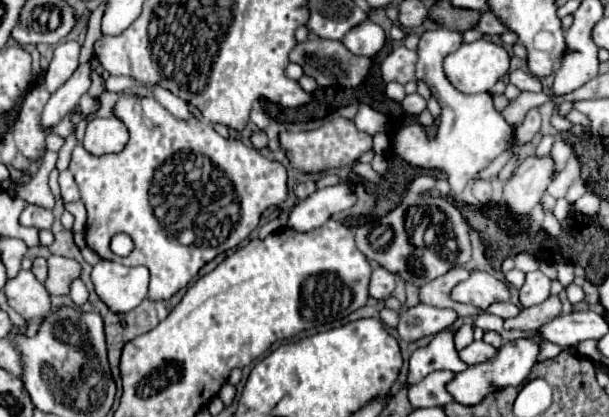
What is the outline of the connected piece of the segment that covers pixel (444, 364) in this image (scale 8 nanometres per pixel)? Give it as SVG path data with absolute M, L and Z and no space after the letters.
M446 327L444 331L436 333L428 345L412 353L410 367L408 367L408 379L406 379L408 387L416 385L428 373L438 371L438 369L448 369L454 373L466 369L466 365L460 361L458 351L454 347L454 335L456 331L452 327Z

